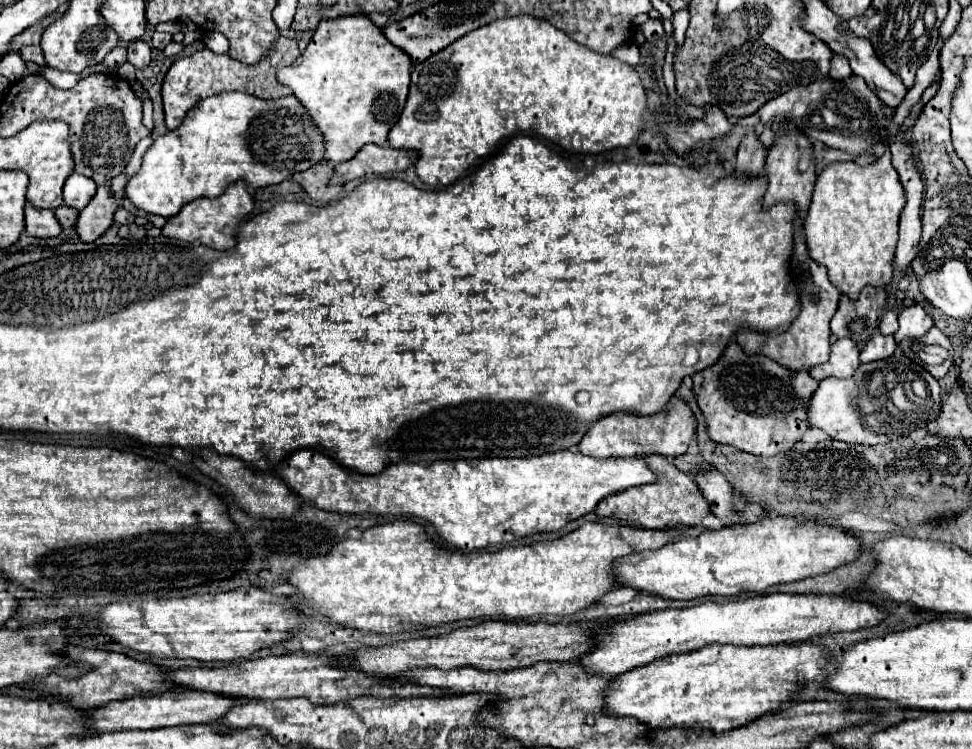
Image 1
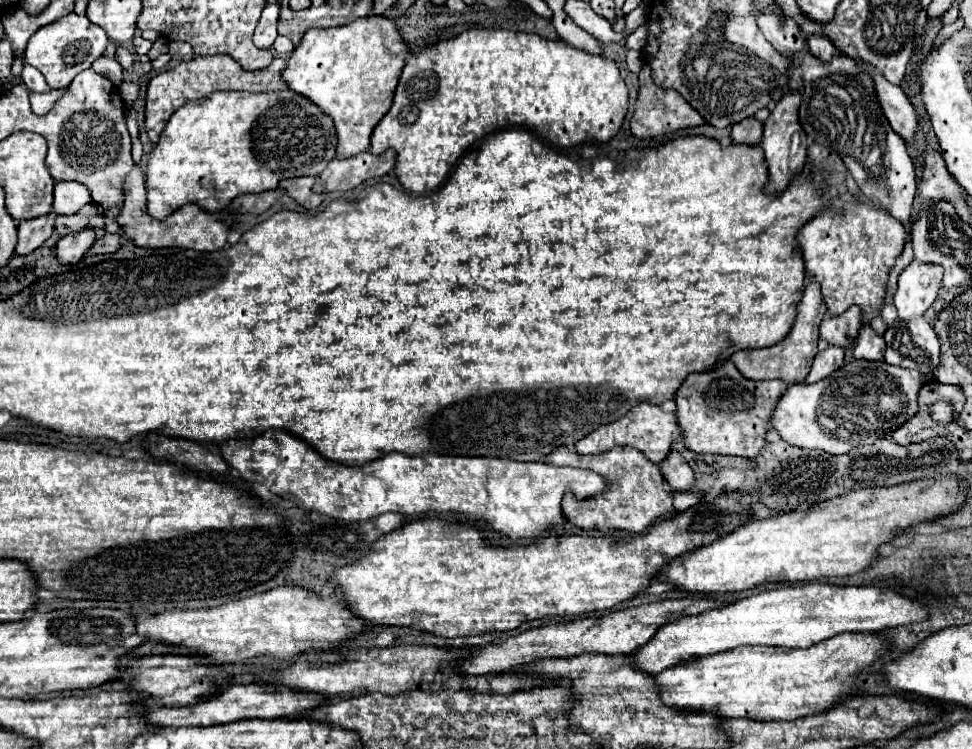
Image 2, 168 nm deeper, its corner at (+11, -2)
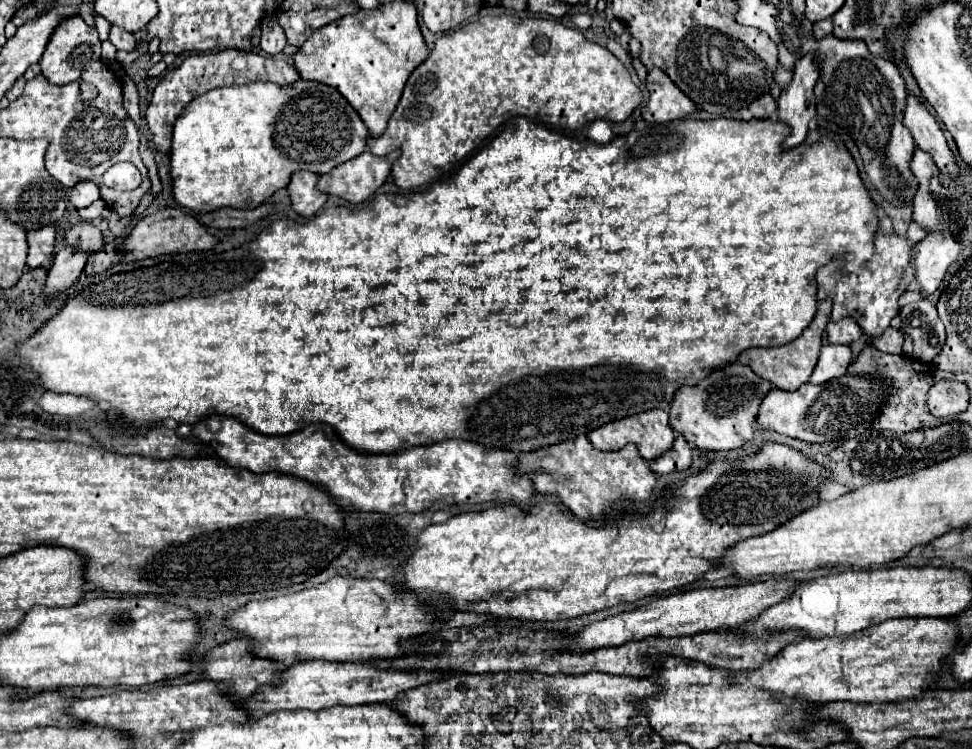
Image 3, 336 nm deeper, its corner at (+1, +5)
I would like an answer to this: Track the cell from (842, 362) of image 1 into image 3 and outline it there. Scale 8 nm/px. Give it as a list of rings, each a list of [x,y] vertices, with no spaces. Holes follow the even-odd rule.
[[[825,345],[821,347],[819,363],[809,379],[809,383],[819,385],[823,381],[831,381],[847,373],[847,367],[853,361],[853,353],[849,345]]]

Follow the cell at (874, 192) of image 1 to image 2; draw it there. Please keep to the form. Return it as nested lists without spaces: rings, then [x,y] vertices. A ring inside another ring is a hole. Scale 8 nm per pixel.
[[[837,198],[837,202],[833,200],[825,208],[825,212],[809,220],[799,232],[799,246],[805,260],[807,278],[821,286],[821,296],[823,296],[823,302],[827,304],[829,314],[831,316],[843,314],[849,306],[857,304],[863,314],[863,324],[869,324],[873,318],[879,316],[887,296],[889,272],[895,268],[895,262],[901,256],[903,244],[905,244],[905,228],[901,226],[901,222],[889,216],[889,212],[875,208],[873,202],[867,198],[861,198],[861,200]]]

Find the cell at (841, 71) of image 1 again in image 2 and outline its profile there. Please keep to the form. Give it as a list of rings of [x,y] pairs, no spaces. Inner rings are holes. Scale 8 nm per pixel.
[[[815,34],[815,36],[809,36],[807,42],[809,42],[809,50],[811,50],[813,56],[821,58],[823,62],[831,62],[831,58],[835,54],[835,48],[833,48],[833,44],[831,44],[829,38]]]

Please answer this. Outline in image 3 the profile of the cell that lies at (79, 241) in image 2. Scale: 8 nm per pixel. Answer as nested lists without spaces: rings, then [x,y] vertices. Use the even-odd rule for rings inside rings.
[[[63,245],[57,251],[55,261],[49,269],[45,297],[51,299],[51,295],[55,291],[65,291],[67,287],[71,287],[75,283],[75,279],[81,275],[81,271],[87,263],[87,257],[89,257],[87,253],[75,253],[75,249],[71,249],[71,245]]]

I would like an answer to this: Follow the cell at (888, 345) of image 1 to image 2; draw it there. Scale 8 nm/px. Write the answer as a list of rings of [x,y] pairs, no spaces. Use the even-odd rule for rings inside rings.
[[[865,324],[859,330],[859,338],[853,350],[853,356],[857,360],[883,360],[885,354],[885,340],[883,336],[879,336],[869,324]]]

